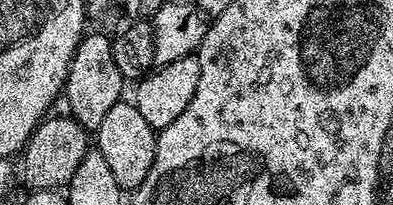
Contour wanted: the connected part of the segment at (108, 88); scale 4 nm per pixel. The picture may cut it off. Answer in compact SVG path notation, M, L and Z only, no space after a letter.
M86 33L82 37L80 44L75 48L75 56L71 60L69 71L65 77L63 102L65 98L66 104L69 105L68 113L84 130L96 132L99 124L103 124L103 116L107 116L107 112L111 112L111 108L115 108L115 104L122 101L121 89L124 86L127 86L127 81L115 66L110 35Z

